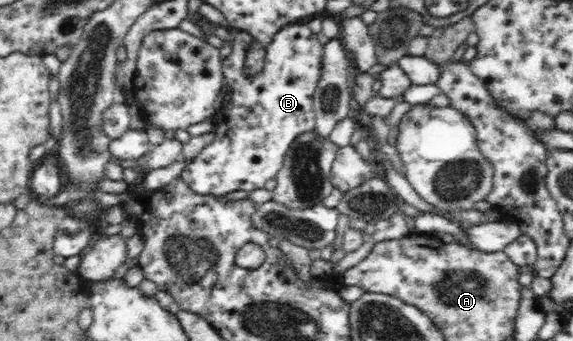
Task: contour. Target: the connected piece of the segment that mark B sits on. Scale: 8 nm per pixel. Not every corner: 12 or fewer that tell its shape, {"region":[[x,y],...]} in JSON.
{"region":[[286,23],[247,75],[222,63],[230,100],[181,172],[198,195],[265,189],[315,129],[324,46]]}

